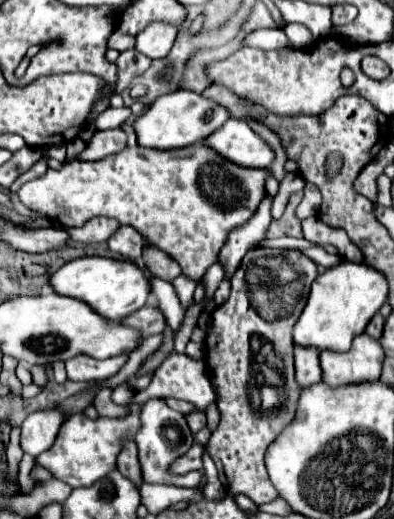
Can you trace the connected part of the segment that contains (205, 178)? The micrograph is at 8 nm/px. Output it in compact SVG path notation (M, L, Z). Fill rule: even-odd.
M205 143L165 151L137 145L101 161L73 161L65 163L57 171L49 169L43 177L25 183L19 189L19 199L25 207L51 219L63 229L81 227L99 215L117 219L121 225L133 225L155 247L175 259L185 277L201 281L205 271L217 261L217 253L221 251L221 245L225 245L225 237L237 229L237 225L245 225L245 221L249 221L249 217L257 211L261 197L265 197L265 181L269 175L271 169L245 169L241 165L233 165L233 161L225 161L225 157L221 157L215 149L209 149Z

